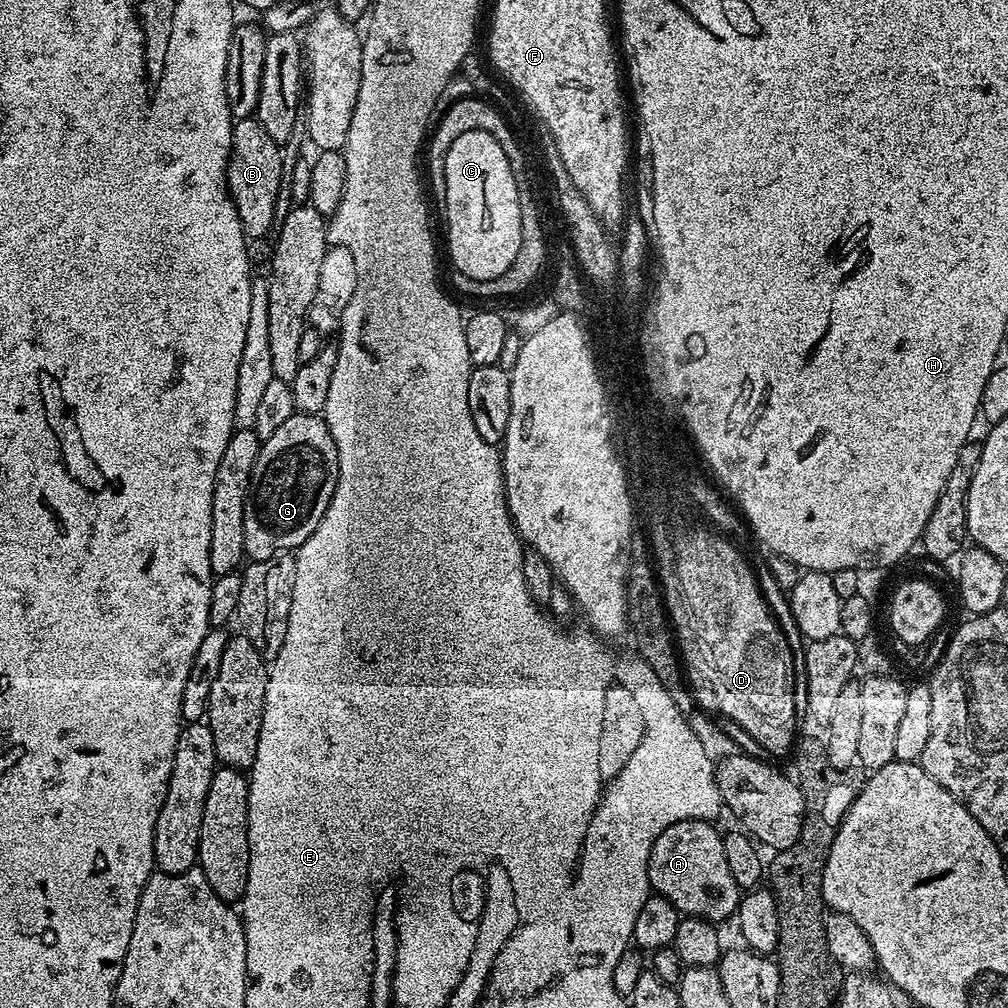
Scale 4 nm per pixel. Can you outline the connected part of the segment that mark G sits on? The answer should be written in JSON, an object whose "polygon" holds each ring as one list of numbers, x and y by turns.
{"polygon":[[297,412,260,445,246,506,246,550,249,561,295,550,314,534,338,482,338,446,319,415]]}

